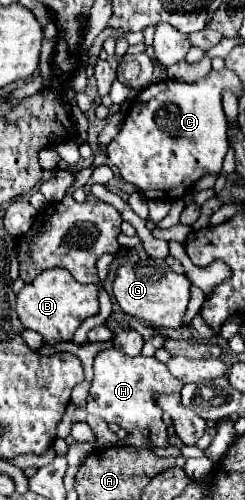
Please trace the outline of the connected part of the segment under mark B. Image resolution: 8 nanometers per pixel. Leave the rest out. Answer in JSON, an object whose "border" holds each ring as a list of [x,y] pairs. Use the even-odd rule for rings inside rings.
{"border":[[[62,268],[44,270],[32,282],[24,284],[24,288],[18,292],[16,312],[26,328],[44,336],[46,344],[68,342],[72,340],[74,332],[86,318],[98,314],[98,290],[100,288],[102,284],[86,286],[86,284],[74,282],[68,270],[62,270]]]}

